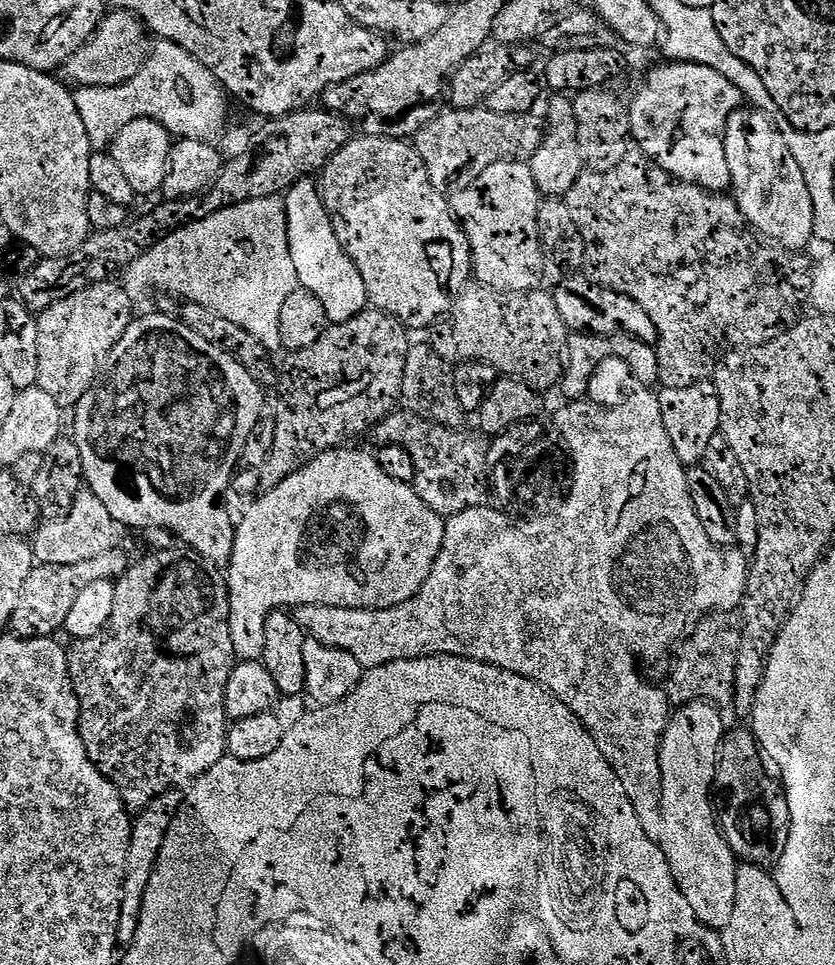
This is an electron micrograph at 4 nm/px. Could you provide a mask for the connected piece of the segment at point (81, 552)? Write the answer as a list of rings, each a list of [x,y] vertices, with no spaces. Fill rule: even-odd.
[[[82,490],[74,498],[74,506],[65,516],[44,520],[31,537],[32,554],[37,565],[74,566],[74,562],[90,562],[98,554],[106,554],[117,543],[116,519],[102,506],[102,502],[90,490]]]

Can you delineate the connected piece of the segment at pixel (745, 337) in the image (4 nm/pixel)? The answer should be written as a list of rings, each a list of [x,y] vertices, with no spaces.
[[[636,150],[633,153],[633,156],[622,157],[621,155],[615,161],[613,168],[607,169],[605,172],[581,171],[579,178],[574,182],[574,186],[568,191],[566,203],[574,218],[574,226],[578,226],[578,234],[582,234],[582,242],[584,243],[583,271],[586,273],[587,279],[598,286],[634,298],[634,302],[638,302],[638,306],[642,306],[642,310],[646,310],[646,314],[650,314],[650,322],[654,322],[656,327],[657,341],[654,347],[658,360],[659,383],[666,388],[690,386],[705,379],[715,369],[718,357],[721,355],[720,347],[723,344],[728,350],[755,348],[756,345],[764,344],[780,335],[785,326],[791,325],[797,319],[798,313],[796,311],[800,308],[802,292],[801,289],[800,292],[796,289],[795,278],[788,276],[788,260],[786,258],[788,256],[779,247],[769,246],[749,227],[731,195],[707,192],[705,188],[676,180],[666,170],[659,168],[654,161],[649,160],[643,152]]]

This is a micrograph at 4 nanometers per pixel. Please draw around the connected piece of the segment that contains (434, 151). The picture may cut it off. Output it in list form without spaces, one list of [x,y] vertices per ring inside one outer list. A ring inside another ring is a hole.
[[[484,106],[451,111],[441,111],[414,137],[415,150],[422,158],[434,190],[439,192],[451,194],[473,187],[494,162],[531,157],[540,145],[542,128],[532,121],[531,115],[494,114]]]

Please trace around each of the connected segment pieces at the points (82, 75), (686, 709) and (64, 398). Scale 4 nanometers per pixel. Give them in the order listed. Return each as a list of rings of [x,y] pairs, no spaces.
[[[109,11],[109,16],[99,21],[95,32],[87,41],[65,60],[59,69],[58,76],[65,85],[77,84],[80,90],[94,88],[117,88],[120,84],[135,81],[141,75],[146,59],[144,23],[133,12]]]
[[[710,703],[677,707],[671,713],[660,742],[662,830],[659,851],[672,871],[670,880],[682,890],[690,910],[707,928],[723,930],[736,901],[738,857],[725,840],[718,816],[712,813],[716,762],[726,735],[723,719]]]
[[[112,283],[90,284],[39,313],[36,383],[61,409],[75,409],[76,403],[92,389],[109,350],[120,341],[134,319],[131,298],[119,283]]]

